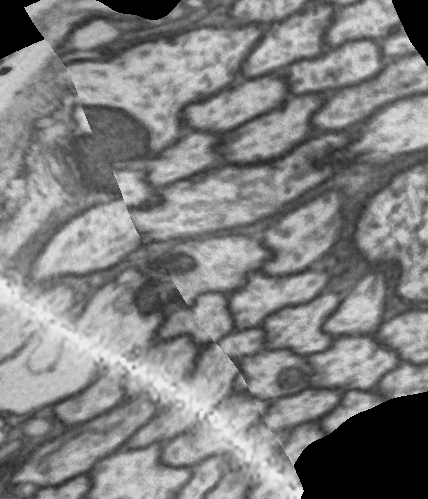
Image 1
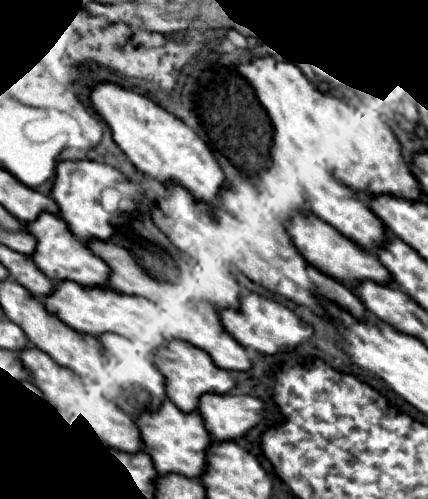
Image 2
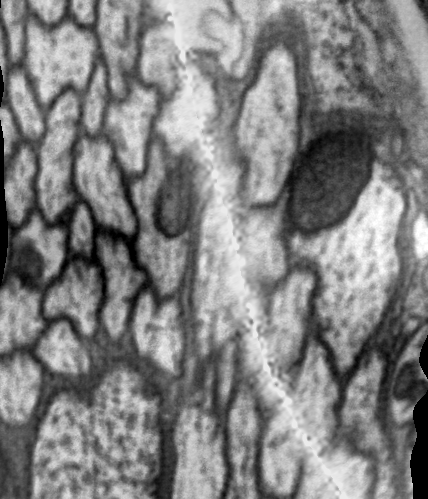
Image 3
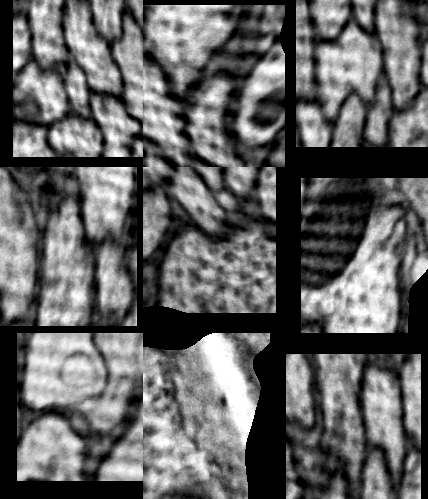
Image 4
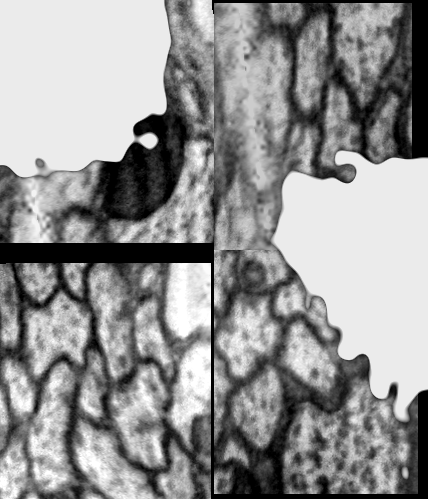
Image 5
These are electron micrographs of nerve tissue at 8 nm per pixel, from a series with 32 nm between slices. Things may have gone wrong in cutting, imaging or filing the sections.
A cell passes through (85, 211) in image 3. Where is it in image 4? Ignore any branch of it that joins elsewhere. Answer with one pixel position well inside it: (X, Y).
(77, 89)

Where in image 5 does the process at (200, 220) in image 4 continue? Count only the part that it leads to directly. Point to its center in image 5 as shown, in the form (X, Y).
(302, 353)

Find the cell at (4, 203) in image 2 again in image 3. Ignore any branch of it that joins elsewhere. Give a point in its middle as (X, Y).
(157, 41)

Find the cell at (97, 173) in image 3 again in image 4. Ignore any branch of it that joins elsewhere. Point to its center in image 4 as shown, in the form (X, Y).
(93, 54)

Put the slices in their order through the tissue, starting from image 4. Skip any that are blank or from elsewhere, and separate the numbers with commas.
4, 5, 1, 2, 3

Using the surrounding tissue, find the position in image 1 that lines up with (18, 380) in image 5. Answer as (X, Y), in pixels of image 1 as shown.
(197, 486)

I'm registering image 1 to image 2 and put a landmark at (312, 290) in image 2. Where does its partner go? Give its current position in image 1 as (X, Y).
(294, 172)

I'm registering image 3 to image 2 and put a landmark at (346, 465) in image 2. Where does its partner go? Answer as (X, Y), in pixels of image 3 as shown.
(84, 478)

